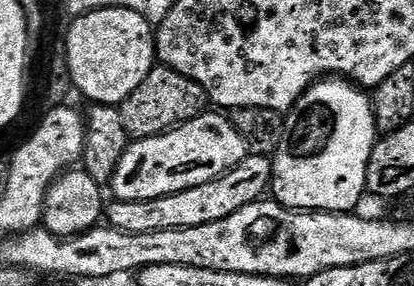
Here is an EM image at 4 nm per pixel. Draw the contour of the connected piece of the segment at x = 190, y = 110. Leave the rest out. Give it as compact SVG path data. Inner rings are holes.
M162 64L155 65L149 72L149 76L141 80L137 92L130 94L118 105L121 120L125 120L125 128L135 140L152 138L158 134L165 134L169 130L175 130L204 113L208 106L209 99L207 93L201 88L201 84Z

